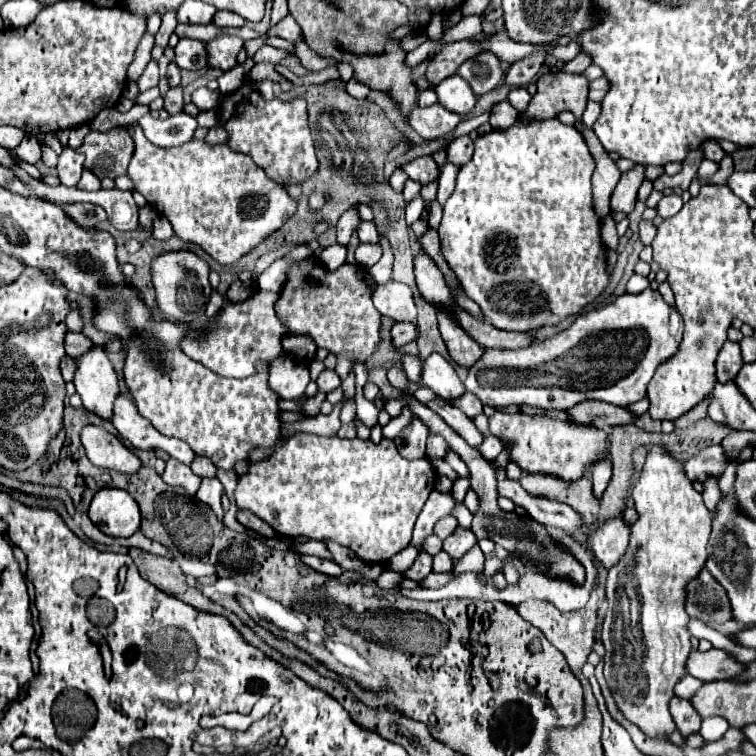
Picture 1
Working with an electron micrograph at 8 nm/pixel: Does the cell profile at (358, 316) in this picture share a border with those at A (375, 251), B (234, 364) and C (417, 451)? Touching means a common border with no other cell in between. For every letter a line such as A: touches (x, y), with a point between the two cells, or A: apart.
A: touches (361, 265)
B: touches (278, 316)
C: apart

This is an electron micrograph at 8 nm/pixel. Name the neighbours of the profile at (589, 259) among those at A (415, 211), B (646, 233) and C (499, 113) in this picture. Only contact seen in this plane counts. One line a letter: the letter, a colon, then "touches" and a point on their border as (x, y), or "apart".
A: apart
B: apart
C: touches (507, 127)

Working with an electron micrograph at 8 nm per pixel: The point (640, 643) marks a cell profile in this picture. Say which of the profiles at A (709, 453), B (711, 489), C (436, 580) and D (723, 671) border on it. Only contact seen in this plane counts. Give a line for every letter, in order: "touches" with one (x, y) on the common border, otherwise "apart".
A: touches (686, 473)
B: touches (705, 504)
C: apart
D: touches (684, 661)

